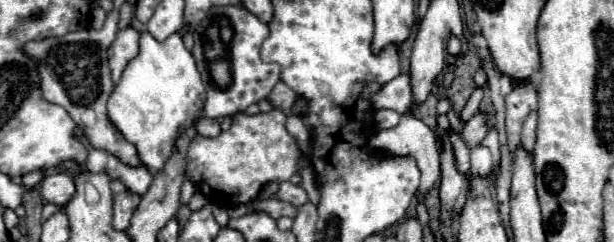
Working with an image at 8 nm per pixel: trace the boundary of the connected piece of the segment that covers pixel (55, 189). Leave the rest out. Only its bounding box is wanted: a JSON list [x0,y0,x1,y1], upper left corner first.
[41,173,75,205]

